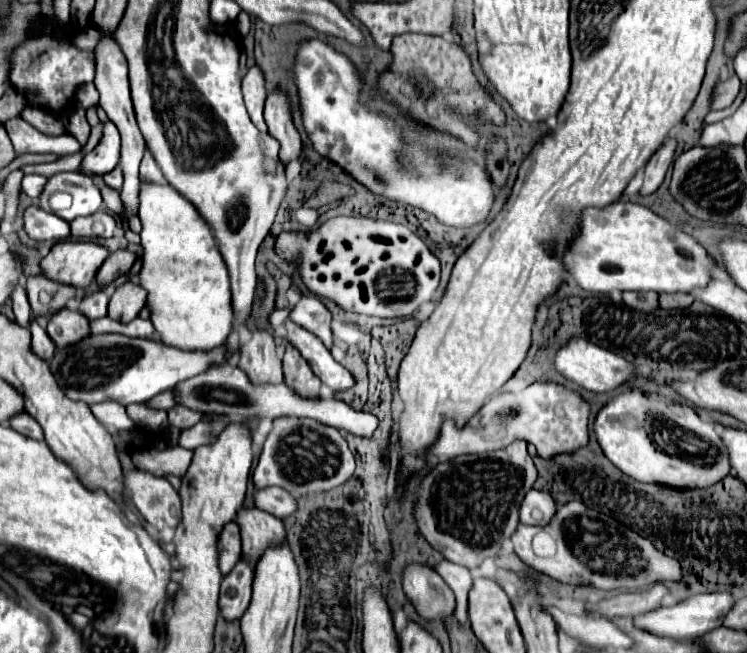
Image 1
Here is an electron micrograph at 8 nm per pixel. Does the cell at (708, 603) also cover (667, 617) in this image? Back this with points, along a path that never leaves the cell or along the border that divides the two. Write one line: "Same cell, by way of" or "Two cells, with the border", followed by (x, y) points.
Same cell, by way of (669, 622)

